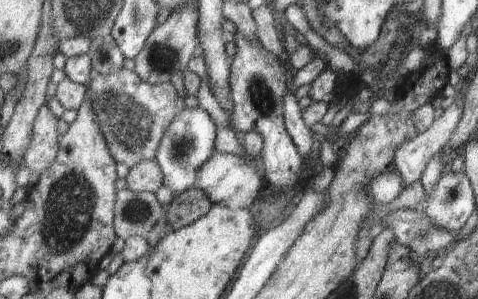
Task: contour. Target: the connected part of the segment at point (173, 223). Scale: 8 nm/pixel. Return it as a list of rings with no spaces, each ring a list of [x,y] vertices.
[[[188,187],[183,193],[176,194],[166,209],[166,222],[172,230],[191,225],[206,215],[211,209],[207,196],[196,187]]]

